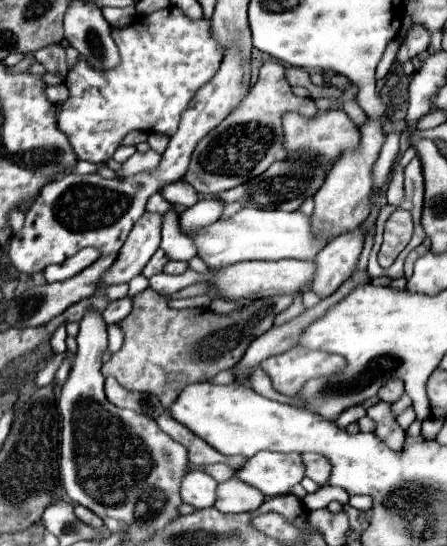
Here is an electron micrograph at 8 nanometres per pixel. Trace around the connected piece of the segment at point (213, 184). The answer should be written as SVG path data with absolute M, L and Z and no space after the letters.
M264 62L260 72L258 72L258 80L254 86L250 86L246 98L242 100L242 104L228 114L228 118L224 118L224 122L220 126L216 126L216 130L210 130L196 146L196 150L192 152L192 160L190 160L190 168L188 174L184 176L186 182L190 182L200 194L208 194L208 196L216 196L218 192L230 190L234 186L240 186L256 176L260 176L264 170L268 170L268 166L272 162L284 160L286 158L286 150L282 146L282 124L280 118L284 112L298 112L302 116L314 116L316 114L316 106L314 100L310 98L298 98L290 92L288 82L284 80L284 66L280 62Z

